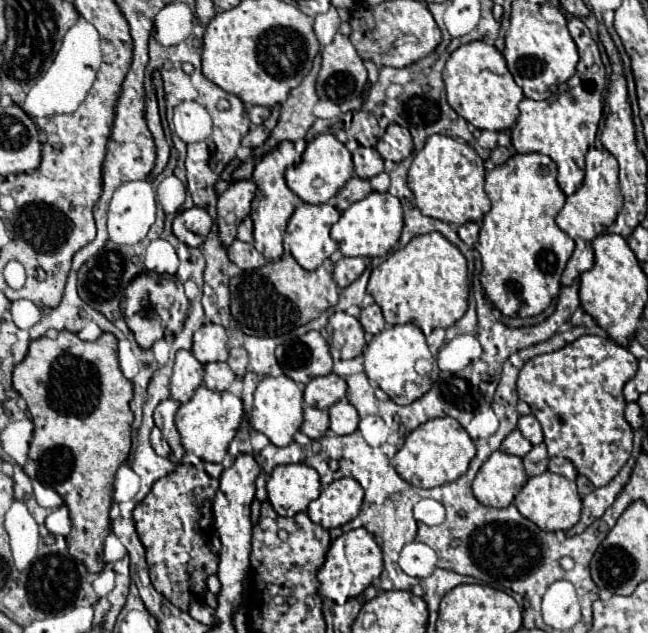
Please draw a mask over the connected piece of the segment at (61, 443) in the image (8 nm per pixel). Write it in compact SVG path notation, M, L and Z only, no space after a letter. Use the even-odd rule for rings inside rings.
M60 331L56 339L40 337L30 343L30 349L14 367L12 387L18 391L32 415L34 439L30 443L30 459L36 461L36 475L42 485L48 485L60 493L70 509L72 533L68 535L68 549L72 557L84 563L90 573L100 573L104 569L102 545L110 533L110 505L112 505L112 483L118 467L126 463L130 453L130 433L132 433L132 411L128 407L132 399L132 383L122 375L116 357L116 337L112 333L102 333L96 341L88 343L78 339L76 333Z

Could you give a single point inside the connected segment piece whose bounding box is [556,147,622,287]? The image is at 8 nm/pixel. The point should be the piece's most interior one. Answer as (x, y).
(594, 206)

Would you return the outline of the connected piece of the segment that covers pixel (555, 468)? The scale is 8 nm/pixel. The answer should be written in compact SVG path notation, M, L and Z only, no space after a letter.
M552 457L550 459L550 467L548 467L552 473L558 473L558 475L564 475L564 477L568 477L570 481L574 481L576 479L576 469L574 469L574 465L568 461L568 459L564 459L564 457Z

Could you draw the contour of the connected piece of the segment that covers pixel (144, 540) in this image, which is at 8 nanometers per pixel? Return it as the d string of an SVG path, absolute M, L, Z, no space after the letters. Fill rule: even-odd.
M174 399L162 401L154 411L156 427L170 443L170 461L176 465L172 473L158 479L152 491L136 505L134 523L140 543L146 549L146 561L150 567L152 585L178 609L188 611L192 603L204 601L206 579L218 571L218 555L208 547L212 517L212 499L218 489L218 479L212 479L205 471L186 463L184 447L180 443L178 429L174 425L174 415L178 403Z

